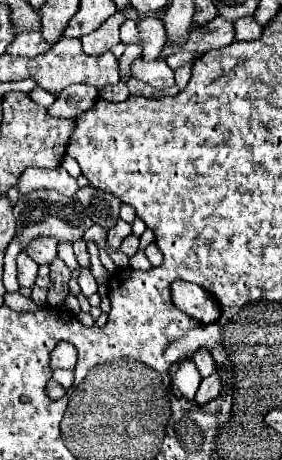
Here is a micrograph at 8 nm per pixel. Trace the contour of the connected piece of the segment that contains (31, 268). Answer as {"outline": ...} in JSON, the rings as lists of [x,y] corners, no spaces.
{"outline":[[[20,252],[18,254],[18,282],[20,282],[20,286],[32,288],[36,282],[36,274],[38,274],[38,264],[26,252]]]}

